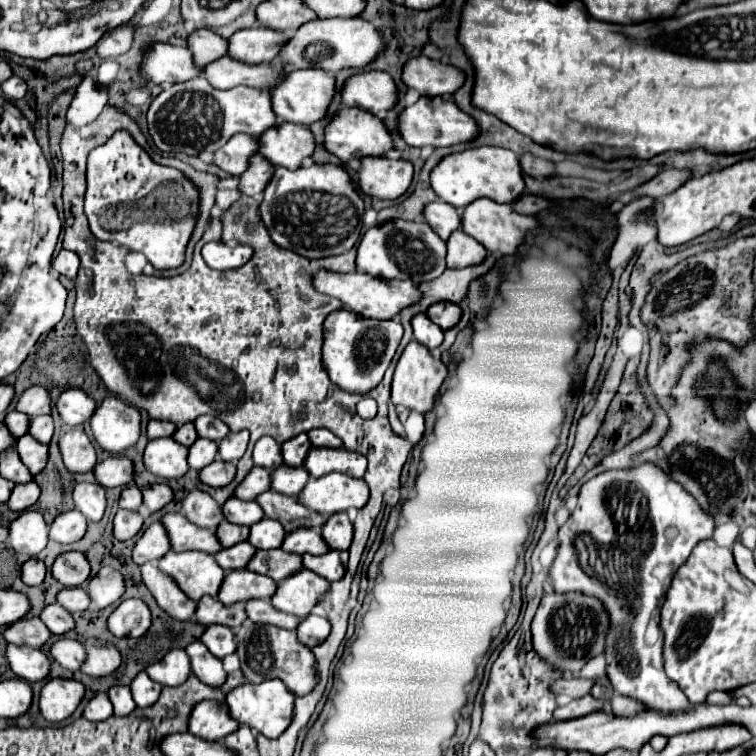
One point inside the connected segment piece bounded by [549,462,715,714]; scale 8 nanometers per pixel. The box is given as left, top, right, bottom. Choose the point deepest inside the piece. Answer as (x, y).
(631, 529)

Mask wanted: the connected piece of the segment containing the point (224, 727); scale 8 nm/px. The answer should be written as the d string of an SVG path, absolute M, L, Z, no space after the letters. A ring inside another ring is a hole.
M203 700L189 716L189 732L203 740L223 740L227 734L239 728L239 722L229 718L225 702Z

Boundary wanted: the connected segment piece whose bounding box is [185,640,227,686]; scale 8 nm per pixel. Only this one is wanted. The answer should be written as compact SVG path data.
M193 642L185 648L189 660L191 660L191 670L193 674L209 684L209 686L221 686L221 682L225 682L225 670L219 658L213 658L213 654L209 654L209 650L205 650L203 642Z

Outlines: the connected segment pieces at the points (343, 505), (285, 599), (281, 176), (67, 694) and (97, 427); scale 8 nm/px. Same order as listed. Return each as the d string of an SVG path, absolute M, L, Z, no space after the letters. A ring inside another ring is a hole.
M327 474L325 478L311 478L297 500L323 516L343 512L347 508L361 508L369 500L365 480L349 478L347 474Z
M303 568L277 584L275 594L271 596L271 604L281 612L305 618L305 614L311 612L325 590L329 590L329 582Z
M311 164L297 170L275 168L259 208L273 242L305 258L343 254L353 248L361 234L363 200L349 174L337 164Z
M51 678L39 694L39 710L45 720L61 722L75 712L83 694L85 686L81 682L71 678Z
M107 396L89 420L95 442L111 454L131 448L139 438L141 414L115 396Z

